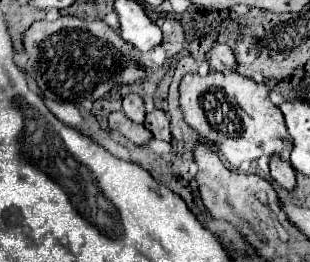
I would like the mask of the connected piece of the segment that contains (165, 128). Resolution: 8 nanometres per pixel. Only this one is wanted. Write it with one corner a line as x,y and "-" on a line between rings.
154,108
152,112
146,114
146,122
144,126
154,134
154,138
164,140
164,142
172,142
172,134
170,134
170,120
166,118
166,114
158,108

